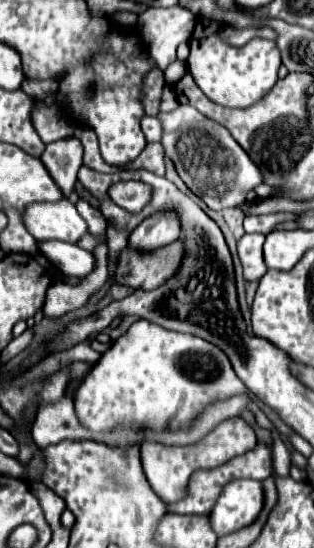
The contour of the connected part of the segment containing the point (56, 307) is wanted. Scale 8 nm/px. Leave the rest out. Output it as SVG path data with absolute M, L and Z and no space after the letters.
M99 243L93 251L95 255L95 269L91 275L87 275L77 287L67 287L63 281L53 281L51 287L47 289L47 299L43 305L45 315L57 317L67 311L79 309L87 305L93 293L97 293L105 281L109 279L107 271L107 243Z

